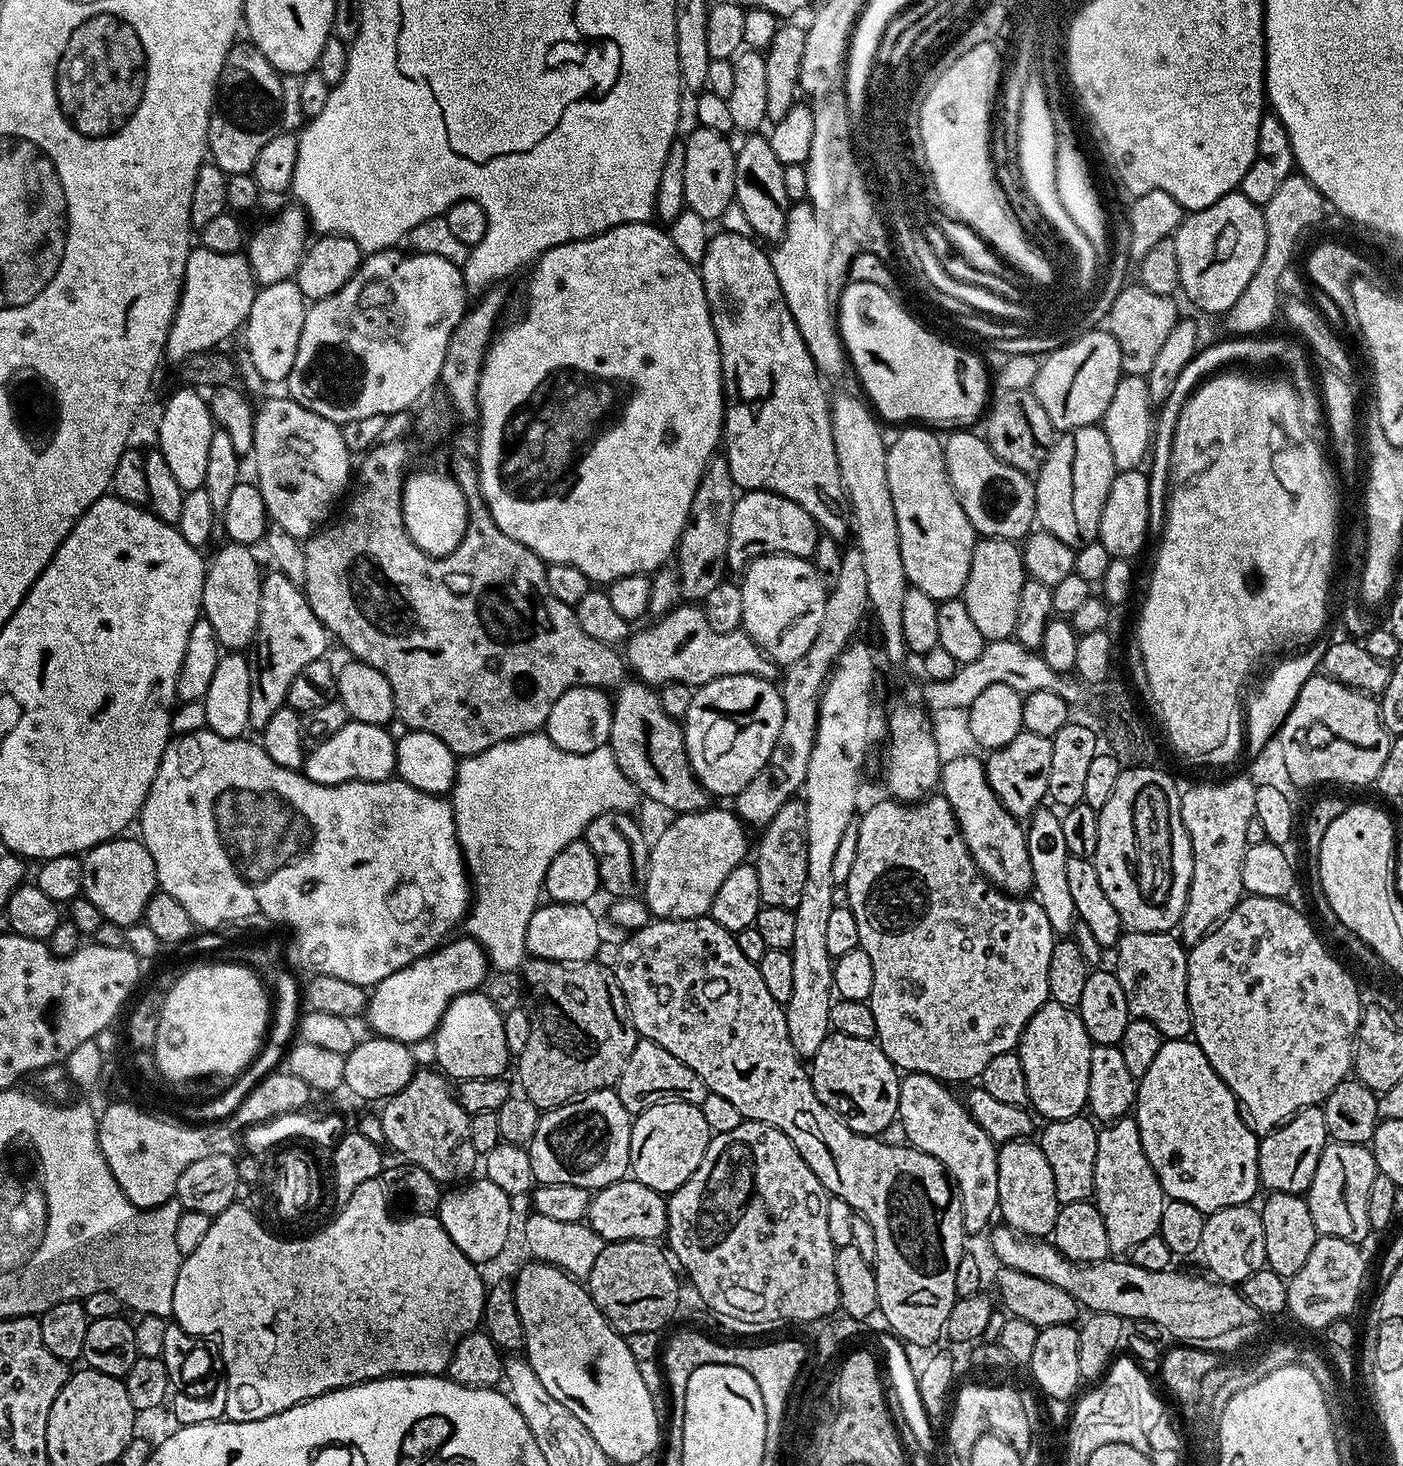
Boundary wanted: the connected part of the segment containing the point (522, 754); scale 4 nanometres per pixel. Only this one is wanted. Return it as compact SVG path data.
M543 731L516 736L506 742L498 742L498 746L490 746L490 750L480 752L477 756L463 757L457 763L456 781L450 793L450 803L456 823L456 837L460 843L460 853L464 855L464 863L468 870L472 891L470 907L466 917L467 935L484 947L484 953L488 955L488 963L495 971L515 972L525 963L528 950L526 946L526 926L530 926L530 918L536 913L536 909L541 903L544 879L546 878L546 870L550 870L550 862L554 862L557 854L570 842L581 839L586 826L590 826L590 822L594 818L598 818L598 814L606 814L607 812L631 813L636 800L638 801L636 787L628 781L626 774L622 774L622 770L618 770L618 762L614 758L611 748L605 746L590 750L586 754L574 754L554 746L554 742L550 742L550 738Z

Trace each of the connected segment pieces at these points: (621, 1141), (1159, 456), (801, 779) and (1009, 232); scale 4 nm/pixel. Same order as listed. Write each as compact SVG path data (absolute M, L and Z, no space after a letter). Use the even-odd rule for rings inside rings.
M612 1088L587 1092L575 1100L557 1108L547 1109L534 1130L534 1138L526 1145L530 1166L541 1184L566 1182L570 1186L582 1186L589 1190L599 1190L614 1182L625 1179L630 1172L630 1138L632 1137L633 1113L622 1106L622 1098Z
M1257 334L1254 336L1229 335L1227 338L1224 338L1228 340L1216 340L1213 344L1205 343L1197 351L1196 356L1190 358L1190 362L1186 362L1182 374L1178 374L1178 382L1174 382L1174 390L1170 390L1170 394L1164 399L1164 403L1159 405L1158 415L1154 420L1154 439L1150 449L1150 464L1152 460L1152 468L1150 467L1148 472L1148 493L1150 494L1149 533L1159 533L1164 521L1168 519L1169 472L1172 467L1174 430L1178 426L1178 418L1182 414L1182 406L1192 397L1192 393L1205 380L1225 371L1229 366L1240 366L1243 360L1249 360L1250 363L1257 364L1260 367L1257 369L1260 370L1280 370L1276 368L1284 367L1289 372L1287 375L1290 377L1291 383L1296 386L1300 386L1300 383L1307 378L1310 356L1306 351L1305 345L1296 338L1287 340L1284 336L1268 335L1272 334Z
M854 546L845 547L842 551L842 566L838 569L838 582L827 589L826 610L822 610L822 626L818 626L818 634L814 642L810 642L810 650L798 658L798 662L787 665L783 669L779 681L780 697L784 703L782 730L778 730L778 742L774 742L774 750L770 750L770 758L766 758L766 766L754 774L754 778L746 790L734 797L734 811L749 829L767 828L769 822L776 817L778 810L787 800L793 799L803 789L806 782L806 770L810 766L810 754L814 754L814 738L818 730L818 714L820 713L820 695L824 693L824 684L836 664L836 659L853 643L856 631L864 620L864 612L869 611L866 594L866 570L862 559L862 550Z
M995 43L980 44L966 54L956 56L953 64L941 71L940 77L933 82L929 93L926 94L920 106L920 137L922 146L925 147L925 161L932 175L939 203L953 217L960 220L965 226L970 227L988 244L1007 265L1011 265L1019 272L1021 277L1029 276L1036 284L1053 283L1054 264L1041 249L1037 248L1034 241L1026 234L1022 222L1014 214L1002 186L996 181L992 169L992 145L990 143L990 125L994 120L994 104L992 108L992 91L997 91L996 71L1000 68L1002 52Z

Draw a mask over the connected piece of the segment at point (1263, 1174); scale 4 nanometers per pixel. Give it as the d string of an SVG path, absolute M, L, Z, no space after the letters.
M1323 1107L1303 1108L1297 1116L1285 1120L1260 1140L1258 1150L1258 1174L1260 1183L1269 1193L1281 1192L1299 1196L1307 1193L1310 1182L1314 1182L1314 1170L1318 1170L1318 1158L1330 1137L1326 1130Z

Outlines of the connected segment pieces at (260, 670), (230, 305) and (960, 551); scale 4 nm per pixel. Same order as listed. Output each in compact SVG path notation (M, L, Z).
M275 570L269 571L260 582L260 609L258 610L258 626L256 637L252 639L250 651L247 653L248 665L250 666L250 718L249 725L259 730L270 722L270 717L279 708L285 707L290 682L309 663L321 659L328 648L330 634L324 629L324 624L318 622L314 610L310 610L310 602L305 589L301 585L290 582L286 574Z
M203 246L193 247L188 255L184 271L184 285L180 291L180 301L170 326L168 341L164 347L164 355L176 366L199 352L211 352L223 342L243 329L250 306L254 306L254 298L258 285L247 255L214 254L214 250Z
M908 426L905 432L888 444L886 458L886 482L890 482L890 498L894 498L894 515L898 517L898 538L902 546L902 566L906 566L906 578L911 587L930 594L934 601L955 600L963 593L966 578L970 574L970 562L974 554L978 534L966 518L966 510L958 502L944 461L944 446L941 437L927 432L924 426Z

